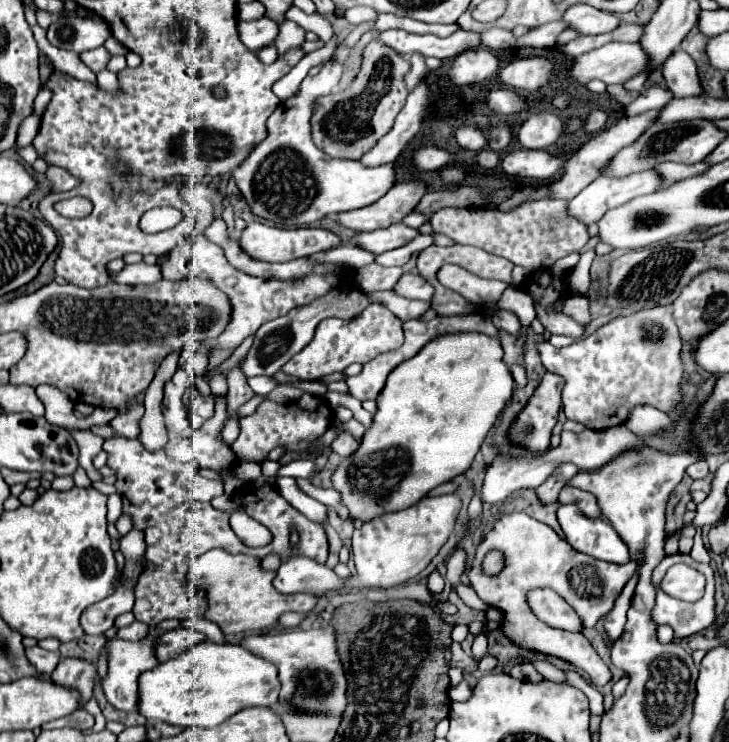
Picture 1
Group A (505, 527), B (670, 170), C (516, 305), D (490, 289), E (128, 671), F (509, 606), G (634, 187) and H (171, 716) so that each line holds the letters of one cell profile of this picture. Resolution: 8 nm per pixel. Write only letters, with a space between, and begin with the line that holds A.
A F
B
C
D
E
G
H

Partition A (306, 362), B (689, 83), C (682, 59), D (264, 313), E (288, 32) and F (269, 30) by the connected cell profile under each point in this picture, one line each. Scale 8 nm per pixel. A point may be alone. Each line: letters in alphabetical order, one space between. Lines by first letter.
A
B C
D
E
F

